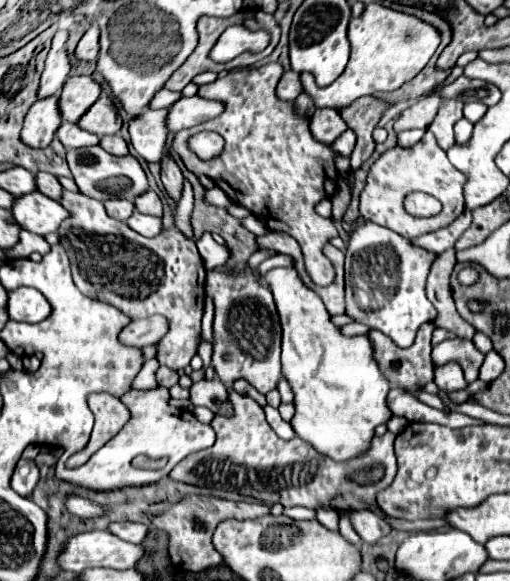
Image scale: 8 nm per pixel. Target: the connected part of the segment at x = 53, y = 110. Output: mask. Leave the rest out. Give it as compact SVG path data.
M58 96L38 100L24 118L22 140L30 148L46 148L54 140L56 128L62 124L58 112Z

